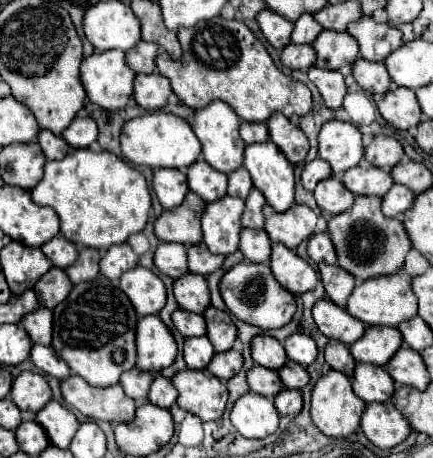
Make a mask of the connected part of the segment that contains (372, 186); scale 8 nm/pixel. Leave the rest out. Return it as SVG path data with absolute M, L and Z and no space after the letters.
M354 166L344 172L342 182L354 196L380 196L380 198L394 184L390 172L380 170L376 166L370 166L370 168Z

